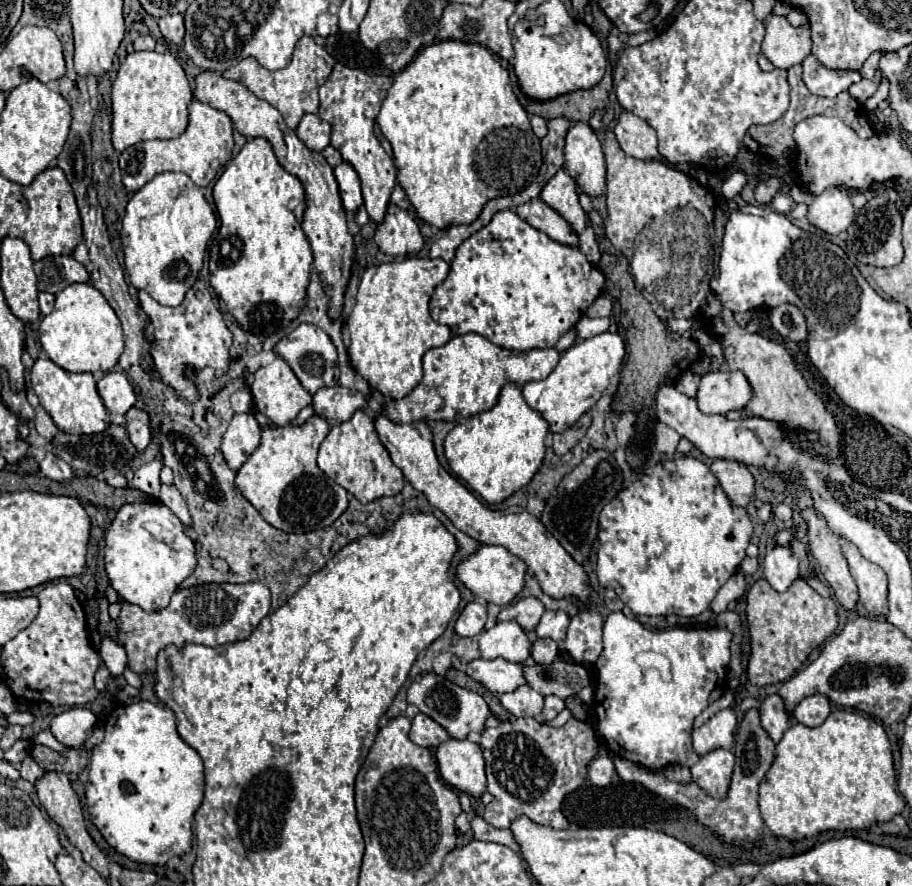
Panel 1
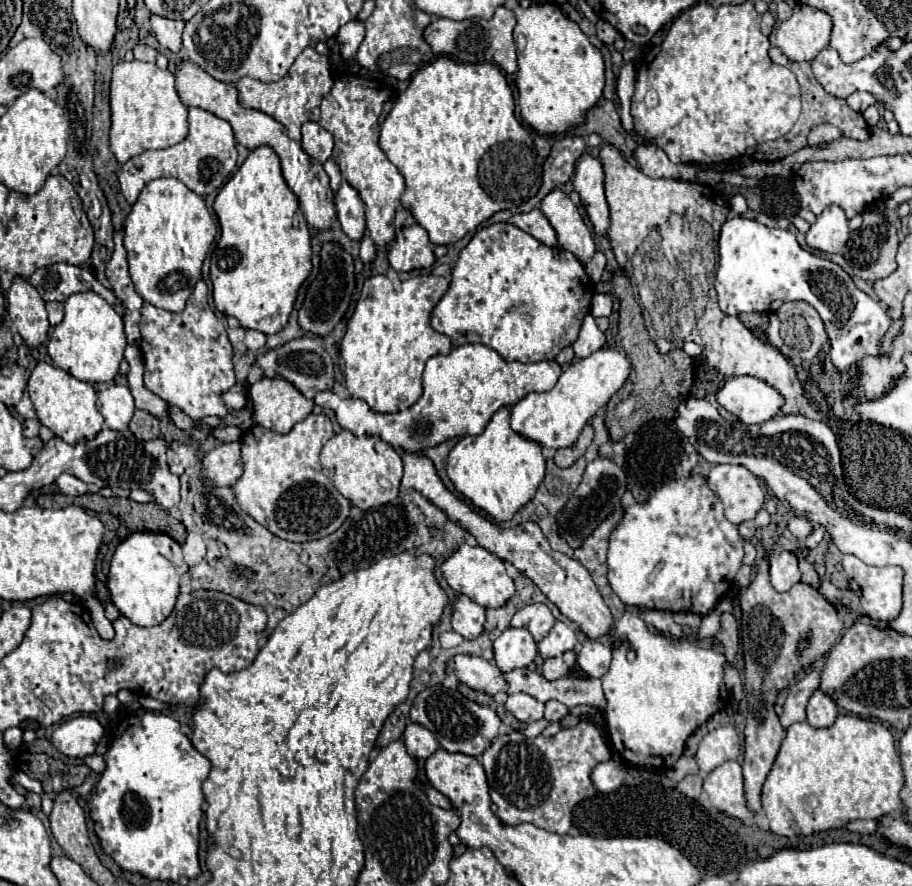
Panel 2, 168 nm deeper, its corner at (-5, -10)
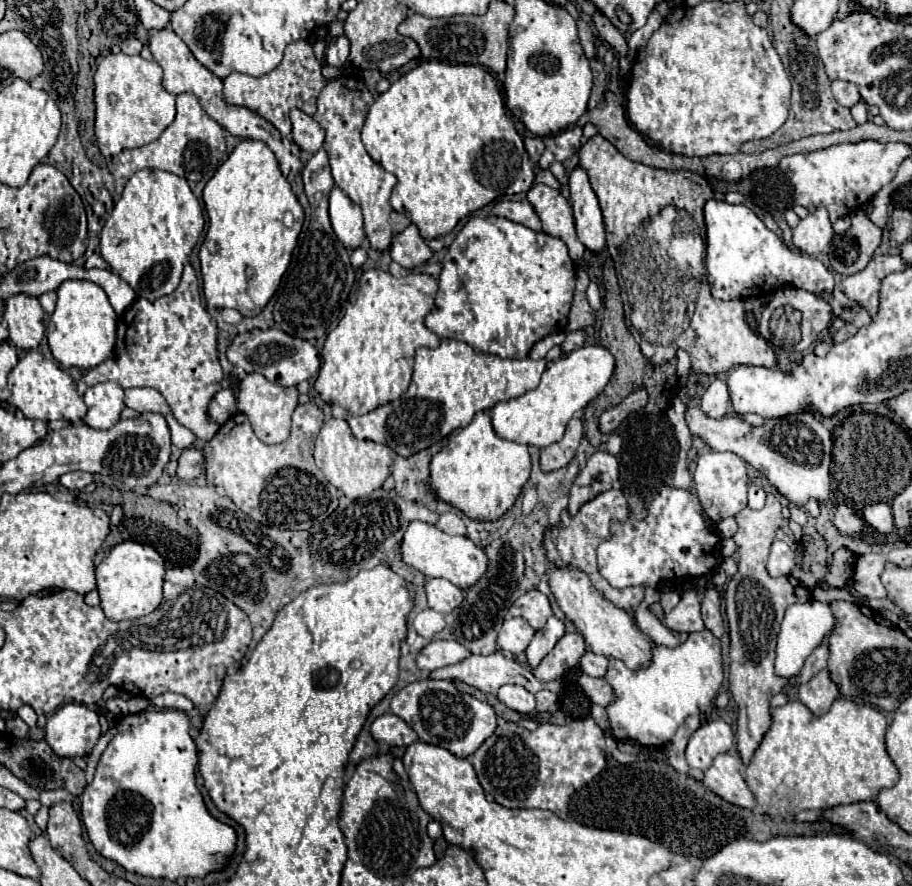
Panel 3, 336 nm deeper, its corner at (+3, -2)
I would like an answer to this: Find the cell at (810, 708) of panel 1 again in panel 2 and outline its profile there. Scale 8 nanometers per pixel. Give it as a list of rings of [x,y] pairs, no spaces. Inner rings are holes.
[[[815,691],[807,705],[807,721],[813,727],[829,727],[835,723],[839,715],[839,707],[833,697],[825,695],[823,691]]]

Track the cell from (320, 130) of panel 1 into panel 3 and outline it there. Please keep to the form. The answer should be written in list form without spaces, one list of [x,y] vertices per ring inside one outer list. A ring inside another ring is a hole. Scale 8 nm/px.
[[[293,109],[291,111],[291,123],[293,123],[293,141],[307,153],[317,153],[323,147],[325,131],[323,127],[307,113]]]

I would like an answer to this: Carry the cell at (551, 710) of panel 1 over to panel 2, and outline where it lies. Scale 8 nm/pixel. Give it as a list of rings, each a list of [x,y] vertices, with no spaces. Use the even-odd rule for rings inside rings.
[[[547,701],[547,703],[545,703],[545,719],[547,719],[549,723],[561,721],[567,713],[569,713],[569,709],[567,709],[565,705],[561,705],[559,701]]]

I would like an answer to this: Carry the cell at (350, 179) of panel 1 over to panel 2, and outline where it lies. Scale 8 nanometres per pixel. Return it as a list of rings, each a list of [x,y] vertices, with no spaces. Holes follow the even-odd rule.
[[[347,181],[341,183],[335,195],[335,211],[343,233],[351,241],[361,241],[365,235],[365,207],[359,193]]]

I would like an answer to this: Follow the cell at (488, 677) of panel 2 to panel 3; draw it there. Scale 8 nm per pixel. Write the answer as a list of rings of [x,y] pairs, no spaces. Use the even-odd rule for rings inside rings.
[[[431,641],[417,657],[417,665],[423,671],[435,671],[447,665],[457,665],[469,655],[469,649],[457,641]]]

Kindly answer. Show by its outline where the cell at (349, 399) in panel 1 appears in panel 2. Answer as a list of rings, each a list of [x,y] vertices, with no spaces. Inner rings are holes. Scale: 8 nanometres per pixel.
[[[461,345],[447,355],[429,357],[423,371],[423,395],[415,405],[399,413],[375,413],[363,399],[341,399],[333,391],[315,395],[319,407],[329,407],[337,415],[337,423],[357,437],[379,437],[397,451],[423,453],[453,437],[479,435],[493,413],[501,407],[515,405],[533,391],[549,391],[557,383],[561,367],[555,361],[519,363],[505,361],[499,353],[485,345]]]

